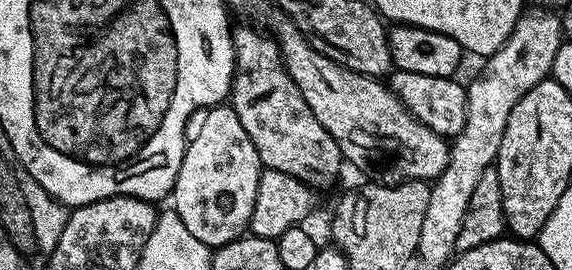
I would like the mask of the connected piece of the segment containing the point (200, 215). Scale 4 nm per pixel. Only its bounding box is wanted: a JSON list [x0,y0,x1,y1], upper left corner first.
[173,105,261,249]

